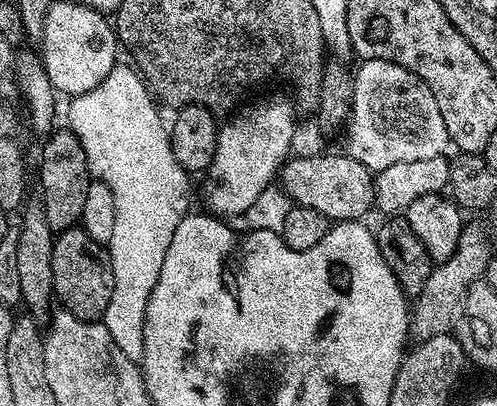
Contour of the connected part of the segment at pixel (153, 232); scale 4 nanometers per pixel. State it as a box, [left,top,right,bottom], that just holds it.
[67,66,191,361]

